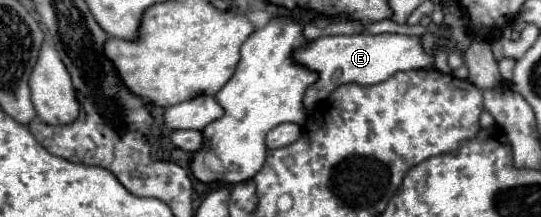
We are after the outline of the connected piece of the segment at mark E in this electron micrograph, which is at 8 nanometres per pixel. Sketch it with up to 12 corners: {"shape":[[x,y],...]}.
{"shape":[[322,36],[294,52],[320,78],[306,110],[338,86],[434,66],[422,38]]}

